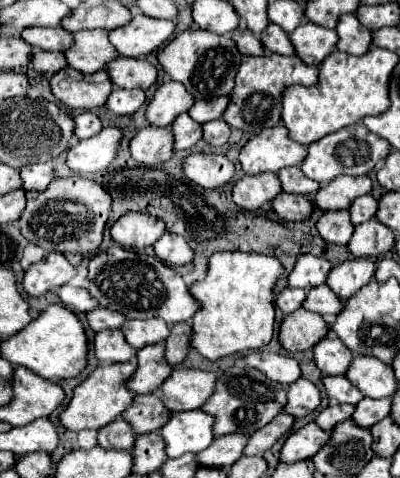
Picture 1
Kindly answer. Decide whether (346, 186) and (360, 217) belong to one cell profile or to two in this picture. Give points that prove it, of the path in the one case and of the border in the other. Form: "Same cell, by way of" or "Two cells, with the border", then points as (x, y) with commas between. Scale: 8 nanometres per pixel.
Two cells, with the border (349, 210), (351, 203), (353, 203), (353, 201), (357, 199), (357, 197), (361, 197), (361, 195), (366, 195), (367, 193), (370, 193)

